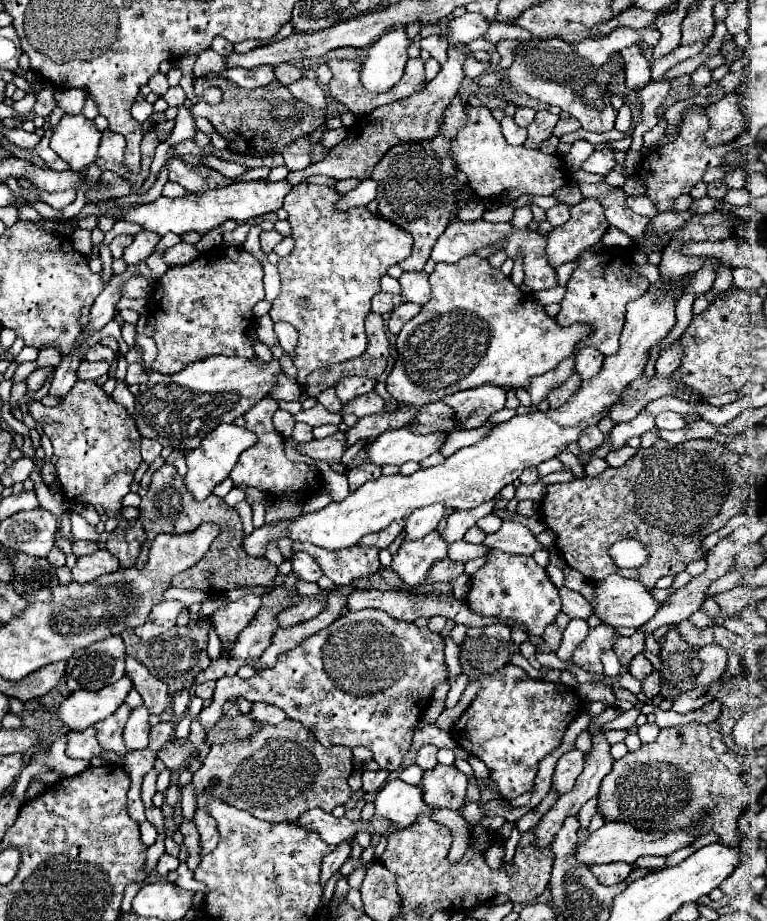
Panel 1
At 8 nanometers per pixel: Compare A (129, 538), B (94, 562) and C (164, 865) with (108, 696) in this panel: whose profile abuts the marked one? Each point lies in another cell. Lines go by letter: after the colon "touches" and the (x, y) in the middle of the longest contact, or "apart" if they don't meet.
A: apart
B: apart
C: apart

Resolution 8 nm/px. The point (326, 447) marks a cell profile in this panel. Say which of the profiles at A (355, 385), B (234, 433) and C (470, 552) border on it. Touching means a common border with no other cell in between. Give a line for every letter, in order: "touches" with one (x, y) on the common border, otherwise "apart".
A: apart
B: apart
C: apart

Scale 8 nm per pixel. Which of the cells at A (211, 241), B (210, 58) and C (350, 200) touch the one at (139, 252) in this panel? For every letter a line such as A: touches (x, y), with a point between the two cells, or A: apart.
A: apart
B: apart
C: apart

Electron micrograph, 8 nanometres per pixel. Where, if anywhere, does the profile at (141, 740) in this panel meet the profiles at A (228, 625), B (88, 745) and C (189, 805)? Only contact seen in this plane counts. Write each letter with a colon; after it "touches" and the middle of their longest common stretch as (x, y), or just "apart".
A: apart
B: apart
C: apart

